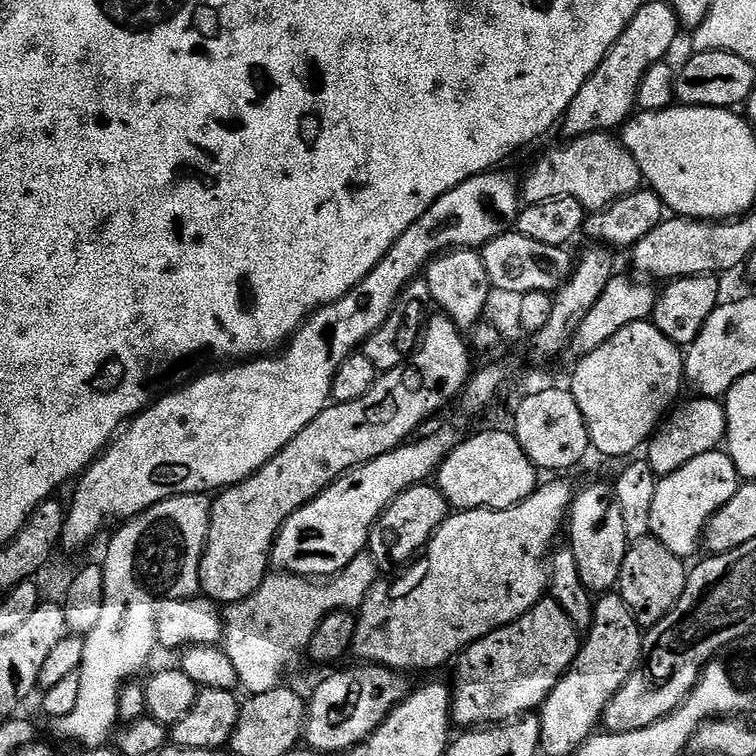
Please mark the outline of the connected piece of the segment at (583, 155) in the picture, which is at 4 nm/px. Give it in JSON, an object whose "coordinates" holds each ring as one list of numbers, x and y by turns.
{"coordinates":[[591,132,588,136,569,139,568,144,552,148,522,180,522,200,525,205,541,204,558,198,574,198,589,213,598,214,615,200,620,200,642,188,638,162,624,149,619,139,607,132]]}

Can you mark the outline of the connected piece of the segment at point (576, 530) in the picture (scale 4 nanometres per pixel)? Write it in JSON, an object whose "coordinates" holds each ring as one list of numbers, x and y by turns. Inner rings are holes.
{"coordinates":[[592,484,575,493,572,497,572,506,566,517,566,536,570,541,570,547,574,554,574,562,578,564,578,574,585,588,592,594,608,594,620,583,621,564,628,553,630,541,626,534,625,523,622,522,622,510,616,504,614,492,611,487,604,484]]}

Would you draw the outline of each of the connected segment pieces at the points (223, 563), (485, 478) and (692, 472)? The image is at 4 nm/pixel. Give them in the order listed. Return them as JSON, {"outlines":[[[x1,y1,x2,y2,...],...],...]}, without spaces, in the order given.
{"outlines":[[[435,315,427,317,420,345,405,364,377,375,374,386,370,386,370,390,362,398,345,404,333,403,325,408,322,414,318,414,318,418,314,418,314,422,310,422,310,426,306,426,306,430,302,430,302,434,295,436,274,459,266,462,266,466,259,468,241,484,223,489,215,497,217,500,211,501,212,518,208,522,208,542,204,546,204,557,200,560,200,592,207,599,217,605,227,606,252,596,264,577,269,575,272,546,281,526,295,511,331,486,343,472,349,472,359,464,365,464,399,448,409,438,415,437,421,431,419,428,435,412,442,411,464,391,474,371,472,360,468,357,469,345,465,337,464,340,460,337,463,335,447,316]],[[511,431,480,432,469,440,461,439,455,450,441,460,434,473,434,484,453,509,506,510,522,502,538,487,536,475,536,465,530,462,526,450,522,450]],[[715,450,686,462,680,469,657,479,654,506,650,506,649,533,674,556,689,558,701,547,700,535,709,518,740,488,742,481,727,451]]]}

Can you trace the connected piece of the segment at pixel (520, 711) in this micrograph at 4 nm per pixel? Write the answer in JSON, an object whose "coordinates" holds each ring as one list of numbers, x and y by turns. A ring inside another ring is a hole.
{"coordinates":[[551,598,539,600,534,607,514,623,496,628,488,636,475,640,465,648,455,661,456,677,450,680,452,710,450,720,457,729,471,730,485,726,499,726,515,722,539,709,544,699,551,694,560,677,571,668,581,639,566,614]]}

